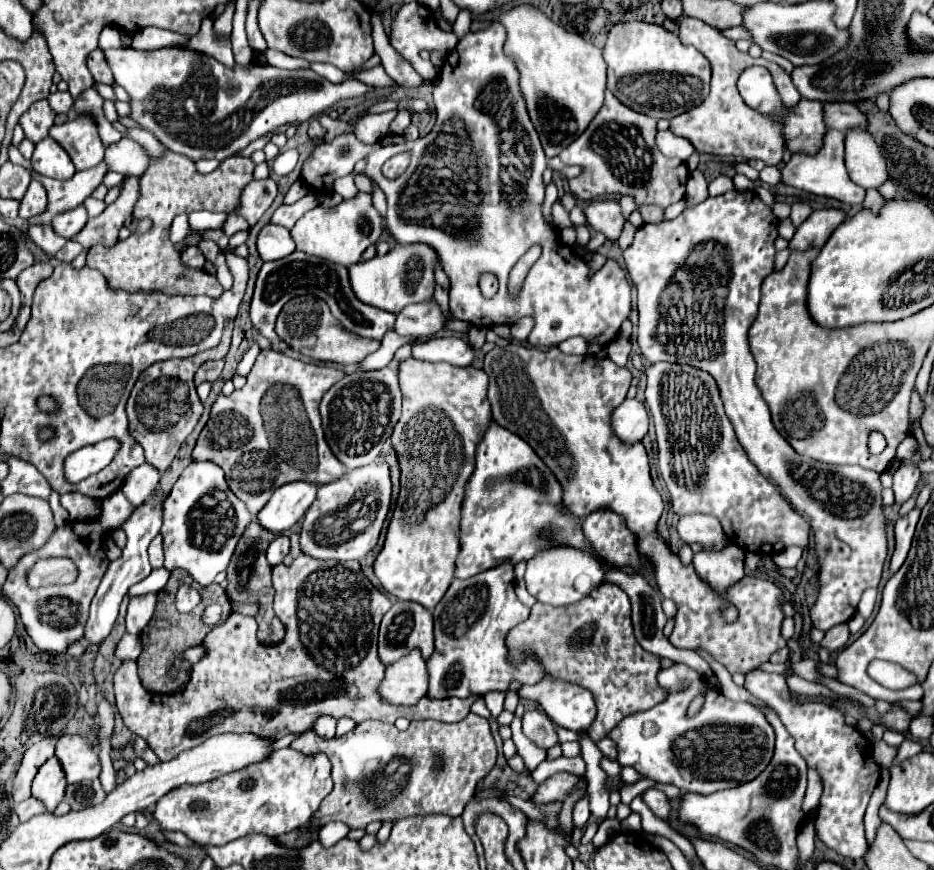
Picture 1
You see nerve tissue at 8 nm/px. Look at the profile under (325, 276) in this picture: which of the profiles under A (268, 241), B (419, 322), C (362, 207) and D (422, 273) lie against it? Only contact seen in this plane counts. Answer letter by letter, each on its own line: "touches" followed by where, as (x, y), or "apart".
A: touches (281, 258)
B: touches (395, 321)
C: touches (322, 258)
D: touches (361, 300)

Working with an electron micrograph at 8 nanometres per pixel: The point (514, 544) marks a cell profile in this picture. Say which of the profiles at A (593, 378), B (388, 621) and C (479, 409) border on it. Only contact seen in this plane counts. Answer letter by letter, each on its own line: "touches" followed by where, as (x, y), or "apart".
A: touches (542, 462)
B: apart
C: touches (464, 495)

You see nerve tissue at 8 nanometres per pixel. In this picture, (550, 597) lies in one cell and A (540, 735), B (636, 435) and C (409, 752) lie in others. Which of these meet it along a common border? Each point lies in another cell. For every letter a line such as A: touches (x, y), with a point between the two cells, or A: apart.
A: apart
B: apart
C: apart

